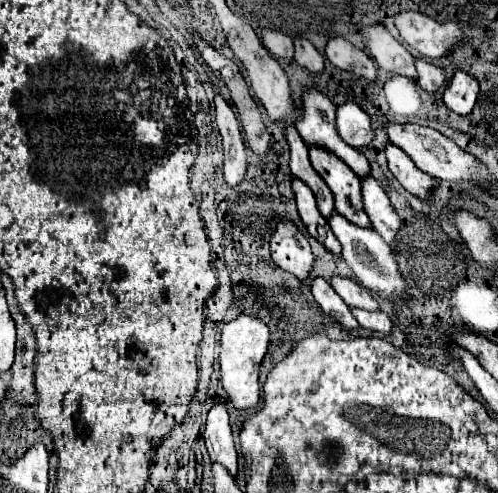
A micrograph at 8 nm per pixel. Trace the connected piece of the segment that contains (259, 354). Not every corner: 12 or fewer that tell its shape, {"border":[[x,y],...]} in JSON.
{"border":[[250,315],[224,325],[220,381],[232,401],[260,401],[268,327]]}

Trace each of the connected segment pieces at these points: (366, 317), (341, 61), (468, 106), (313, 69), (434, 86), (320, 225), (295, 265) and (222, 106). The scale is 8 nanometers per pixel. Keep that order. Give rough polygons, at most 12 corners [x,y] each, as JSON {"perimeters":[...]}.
{"perimeters":[[[354,309],[360,327],[392,333],[392,319],[384,311]],[[342,37],[328,41],[334,67],[376,81],[372,57]],[[456,71],[444,91],[444,105],[470,115],[478,81]],[[298,37],[294,59],[310,73],[324,71],[324,57]],[[418,57],[418,85],[434,93],[446,79],[440,67]],[[294,179],[298,213],[308,233],[330,253],[340,255],[342,245],[328,221],[318,213],[310,189]],[[290,221],[278,223],[274,263],[306,281],[314,265],[308,239]],[[216,97],[216,123],[224,145],[224,181],[246,175],[246,147],[230,105]]]}

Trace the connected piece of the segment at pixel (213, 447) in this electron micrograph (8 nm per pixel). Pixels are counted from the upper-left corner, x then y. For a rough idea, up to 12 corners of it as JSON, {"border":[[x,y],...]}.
{"border":[[222,403],[208,413],[204,441],[214,463],[236,477],[236,447]]}

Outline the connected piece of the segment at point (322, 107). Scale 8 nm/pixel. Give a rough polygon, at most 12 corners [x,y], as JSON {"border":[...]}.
{"border":[[316,89],[304,93],[296,129],[306,145],[328,149],[358,177],[368,159],[338,137],[336,107]]}

